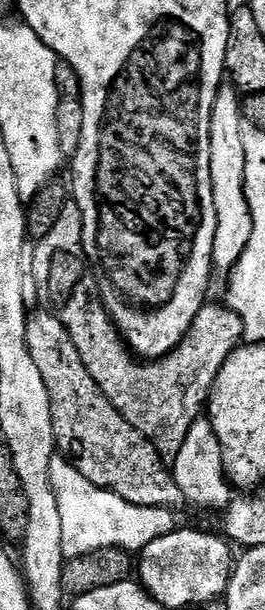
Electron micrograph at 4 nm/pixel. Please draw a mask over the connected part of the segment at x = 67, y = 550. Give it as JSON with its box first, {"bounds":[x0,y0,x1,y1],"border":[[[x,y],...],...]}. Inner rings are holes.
{"bounds":[51,456,179,559],"border":[[[64,456],[51,460],[51,484],[55,488],[55,500],[59,500],[59,516],[63,523],[63,552],[66,559],[95,552],[99,548],[115,548],[139,552],[151,540],[167,536],[176,530],[179,522],[173,519],[174,511],[163,506],[136,506],[115,492],[99,488],[83,476]]]}

